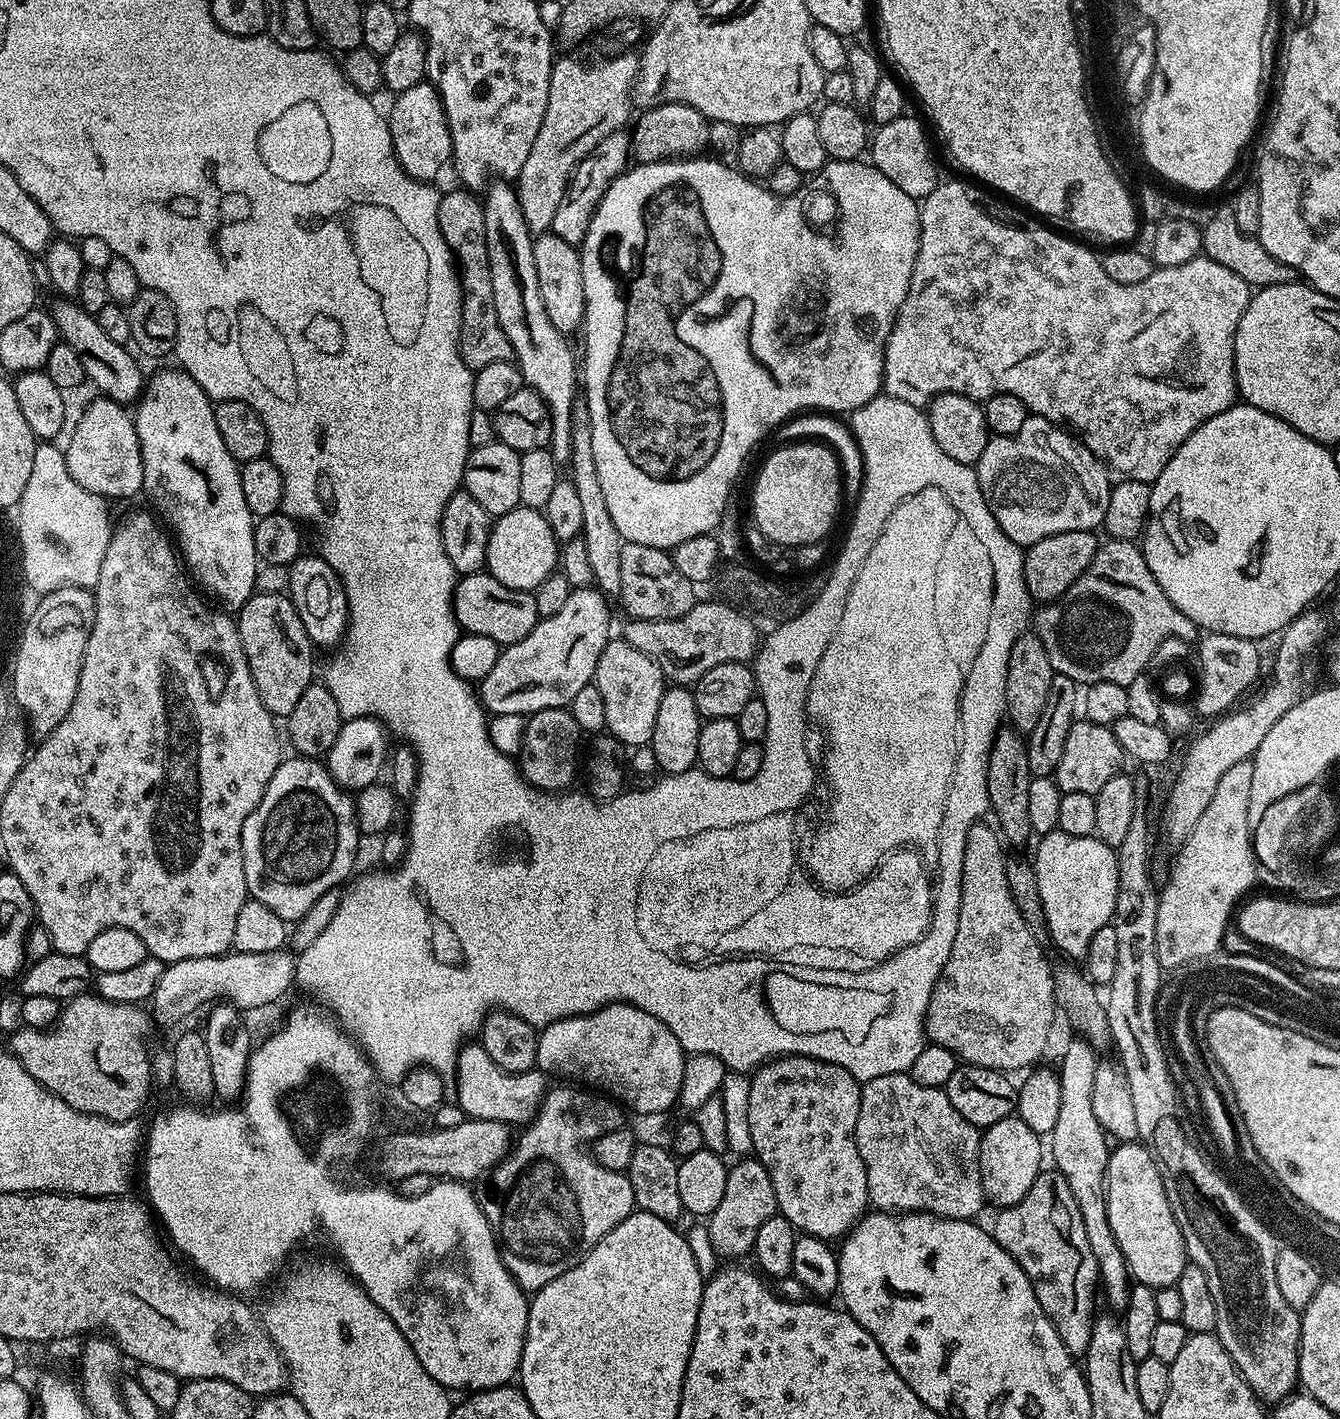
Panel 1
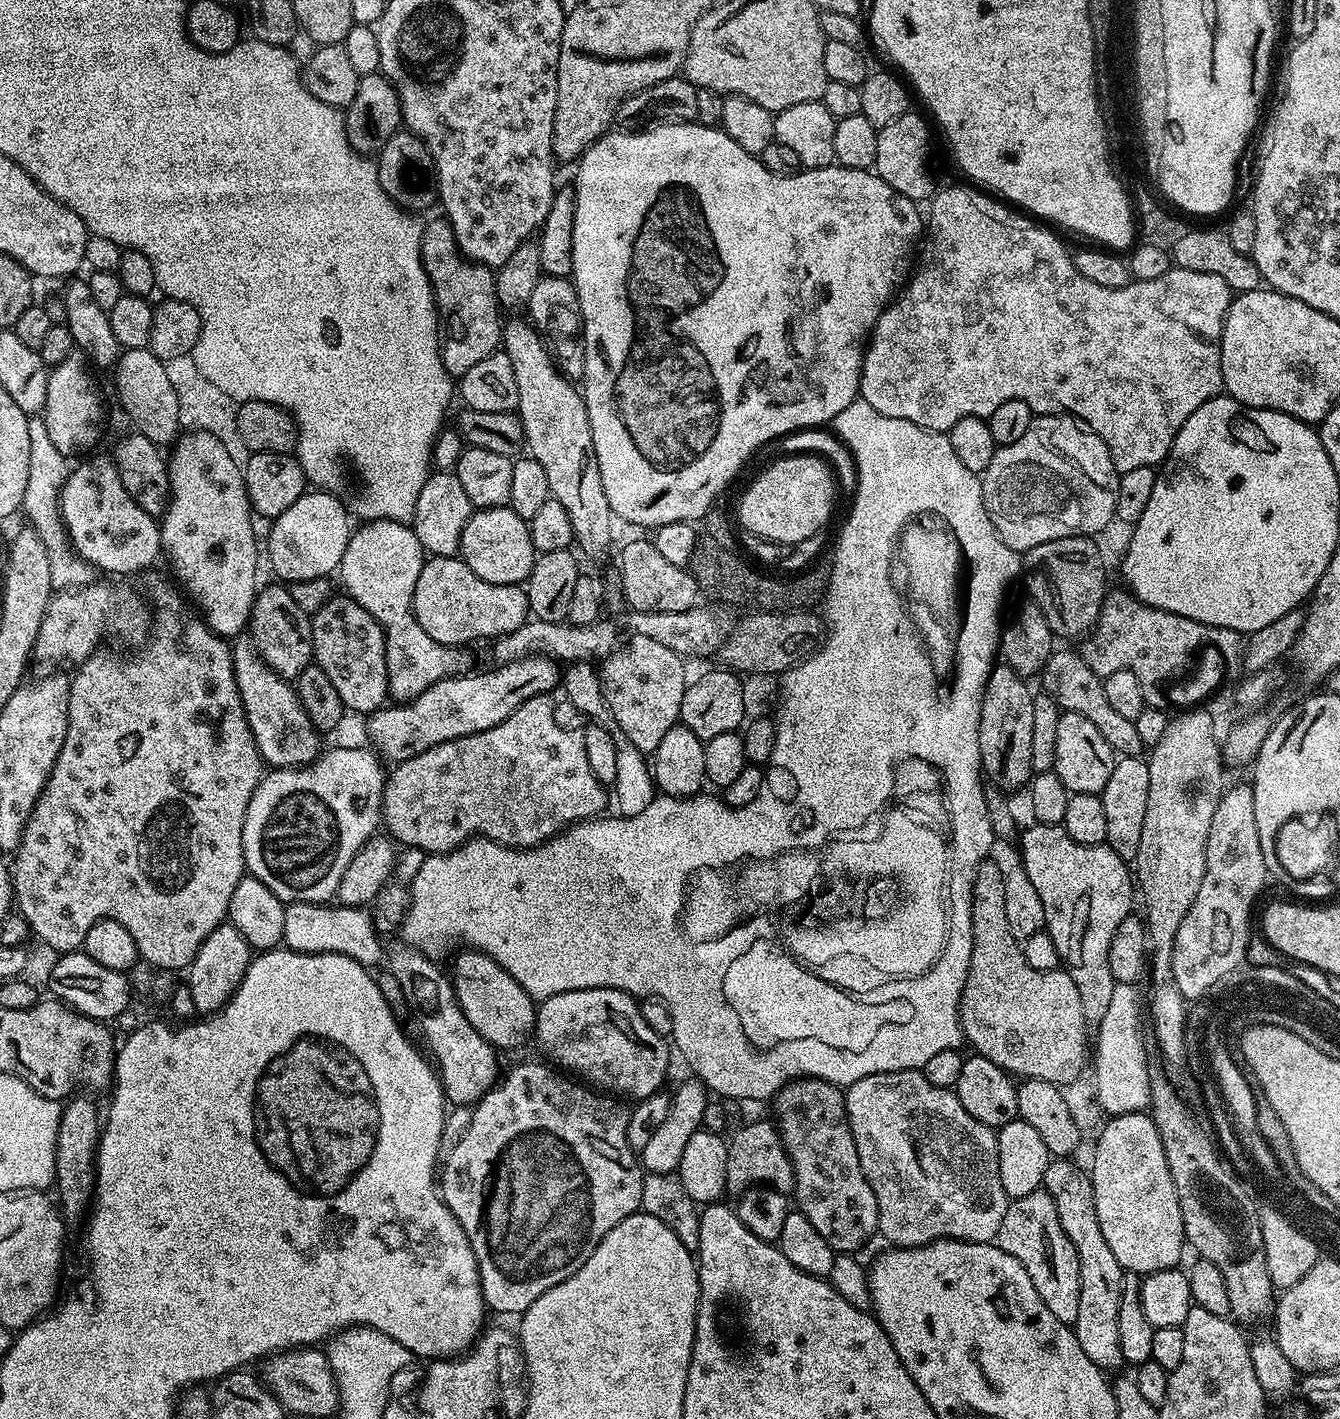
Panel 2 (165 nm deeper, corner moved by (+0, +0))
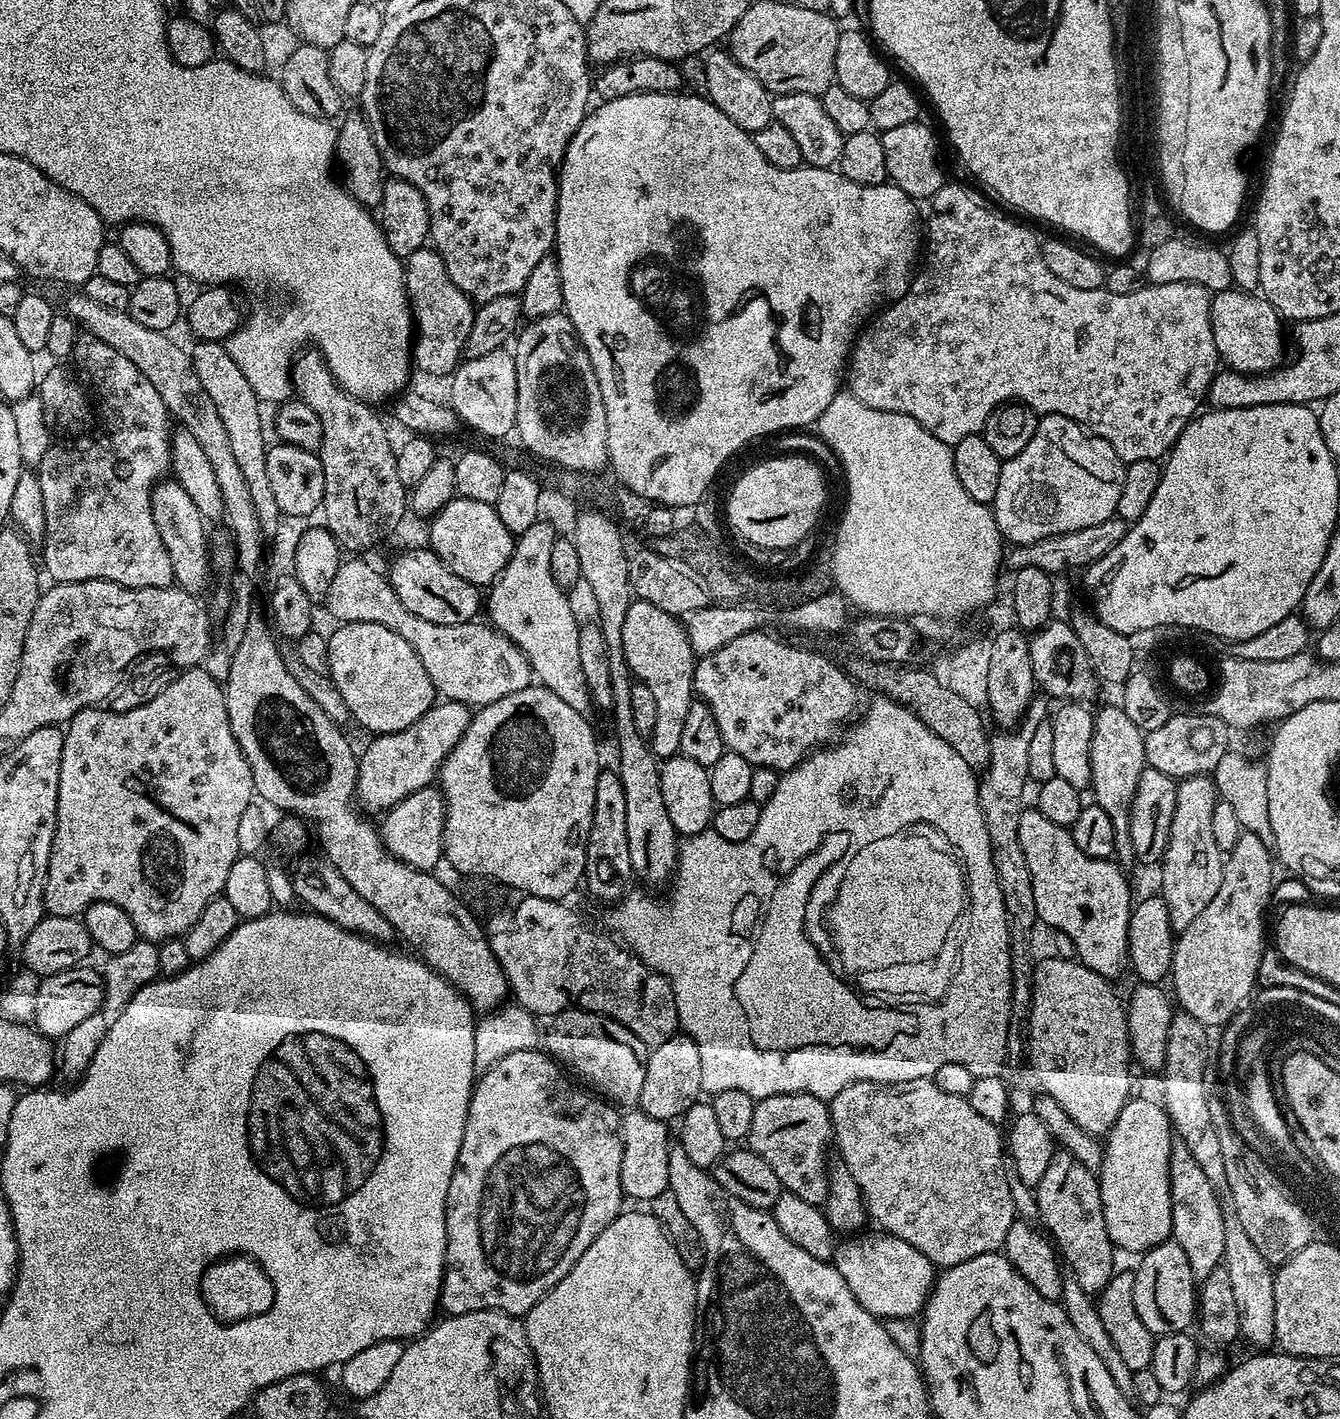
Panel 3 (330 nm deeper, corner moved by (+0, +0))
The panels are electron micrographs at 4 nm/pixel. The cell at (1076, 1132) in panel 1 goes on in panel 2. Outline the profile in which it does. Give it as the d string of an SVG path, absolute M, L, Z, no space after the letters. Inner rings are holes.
M1032 822L1028 829L1018 836L1018 847L1024 862L1026 874L1030 876L1031 885L1038 890L1045 910L1044 927L1054 947L1060 955L1060 963L1066 969L1068 977L1078 986L1078 998L1082 998L1082 1014L1089 1025L1097 1026L1105 1017L1106 1006L1109 1005L1117 984L1114 974L1110 974L1110 942L1114 938L1114 930L1118 930L1122 918L1133 911L1134 876L1129 865L1107 843L1086 846L1074 842L1070 834L1059 824L1042 824Z

